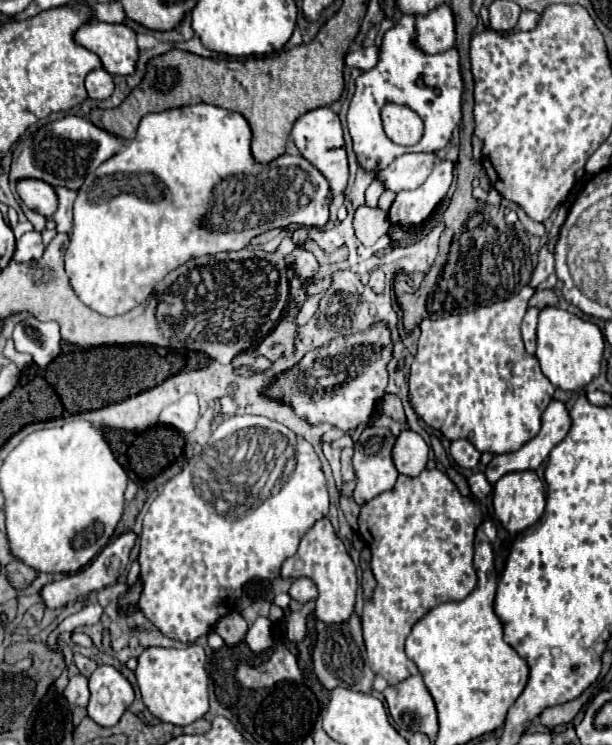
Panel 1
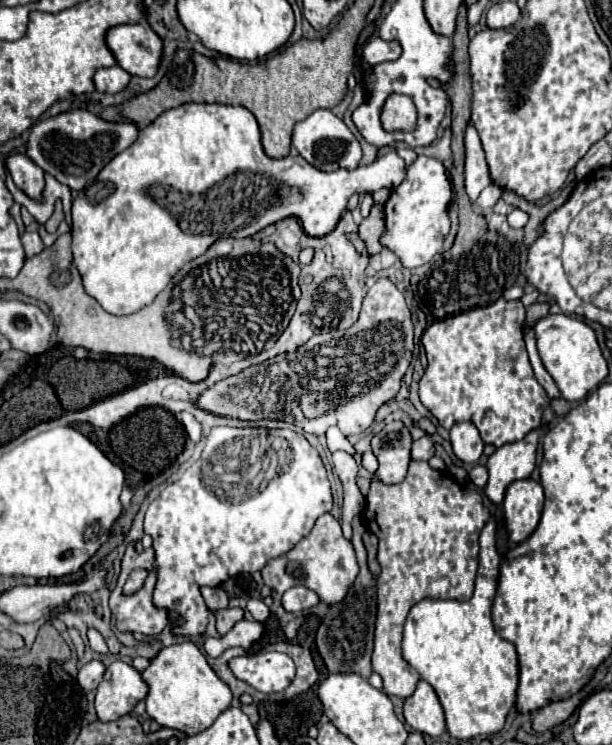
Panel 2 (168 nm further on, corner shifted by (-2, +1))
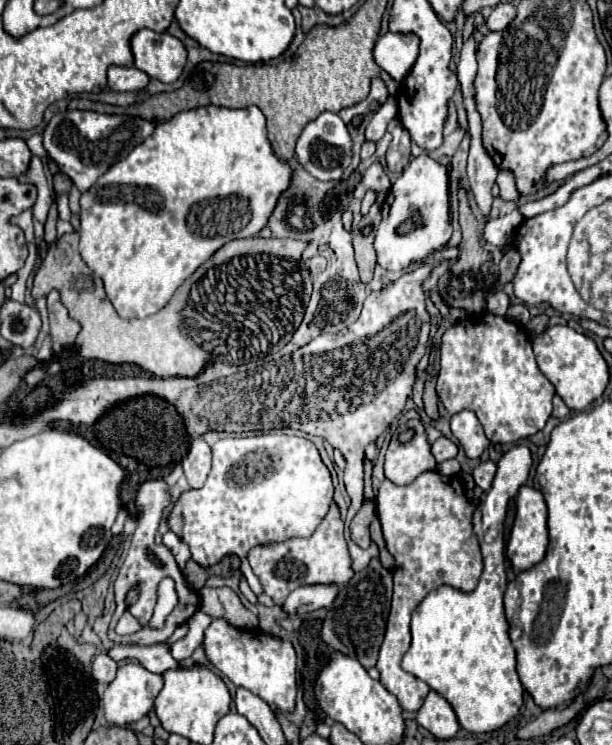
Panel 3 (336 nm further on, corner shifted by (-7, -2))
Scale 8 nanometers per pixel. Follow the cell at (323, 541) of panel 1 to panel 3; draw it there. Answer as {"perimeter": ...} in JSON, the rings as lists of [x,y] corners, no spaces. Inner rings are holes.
{"perimeter":[[[331,504],[329,514],[317,526],[313,536],[309,538],[291,538],[283,544],[269,544],[269,546],[255,546],[249,552],[249,564],[255,576],[261,580],[263,590],[267,596],[273,598],[277,606],[281,606],[291,594],[291,590],[309,584],[337,584],[343,586],[353,578],[351,570],[351,556],[347,550],[347,542],[343,536],[343,520],[335,504]]]}

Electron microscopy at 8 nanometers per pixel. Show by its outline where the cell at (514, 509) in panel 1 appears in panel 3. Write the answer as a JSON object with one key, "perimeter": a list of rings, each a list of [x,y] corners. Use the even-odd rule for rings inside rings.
{"perimeter":[[[523,486],[517,494],[515,524],[507,542],[507,558],[515,572],[537,564],[547,550],[547,504],[533,486]]]}

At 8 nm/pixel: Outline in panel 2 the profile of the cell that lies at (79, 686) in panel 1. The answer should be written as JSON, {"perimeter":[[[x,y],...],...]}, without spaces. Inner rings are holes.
{"perimeter":[[[92,659],[88,661],[80,671],[78,671],[78,683],[82,689],[86,691],[92,691],[100,685],[102,677],[104,677],[104,671],[106,671],[106,665],[98,659]]]}

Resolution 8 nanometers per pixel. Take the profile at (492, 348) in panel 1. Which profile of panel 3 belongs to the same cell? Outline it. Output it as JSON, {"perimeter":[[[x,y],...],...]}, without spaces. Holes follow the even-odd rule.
{"perimeter":[[[491,312],[469,314],[441,338],[437,396],[449,414],[473,410],[493,444],[513,444],[543,430],[551,418],[553,384],[539,370],[525,330]]]}

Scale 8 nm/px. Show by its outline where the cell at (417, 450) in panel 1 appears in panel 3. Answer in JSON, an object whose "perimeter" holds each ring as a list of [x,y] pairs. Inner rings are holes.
{"perimeter":[[[441,436],[441,438],[437,438],[437,440],[431,444],[431,454],[435,456],[437,462],[455,458],[455,456],[457,456],[457,444],[453,444],[449,438]]]}

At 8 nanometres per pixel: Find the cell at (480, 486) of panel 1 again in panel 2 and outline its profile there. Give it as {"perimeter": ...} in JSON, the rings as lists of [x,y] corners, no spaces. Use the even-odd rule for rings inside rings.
{"perimeter":[[[474,465],[472,467],[472,471],[470,471],[470,479],[472,479],[472,483],[476,485],[476,487],[484,487],[486,485],[486,481],[488,481],[488,471],[486,471],[486,467],[484,465]]]}

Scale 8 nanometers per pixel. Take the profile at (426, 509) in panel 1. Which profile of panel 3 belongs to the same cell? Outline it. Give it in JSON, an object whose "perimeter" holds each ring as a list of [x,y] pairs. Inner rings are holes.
{"perimeter":[[[433,470],[419,474],[409,486],[397,486],[391,480],[383,480],[375,500],[387,550],[395,558],[391,614],[387,620],[385,640],[381,644],[377,670],[381,672],[383,686],[399,700],[401,708],[409,712],[417,712],[429,692],[429,686],[423,680],[401,668],[401,658],[411,644],[411,612],[431,590],[437,590],[443,584],[469,594],[475,590],[483,572],[483,556],[473,530],[475,502],[467,498],[459,478],[457,490],[451,482],[451,478]]]}

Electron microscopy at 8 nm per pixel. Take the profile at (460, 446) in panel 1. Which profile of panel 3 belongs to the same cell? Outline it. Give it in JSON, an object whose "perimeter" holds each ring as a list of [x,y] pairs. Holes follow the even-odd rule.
{"perimeter":[[[463,410],[451,416],[451,432],[459,440],[459,446],[465,450],[467,458],[479,458],[489,448],[483,426],[471,410]]]}

